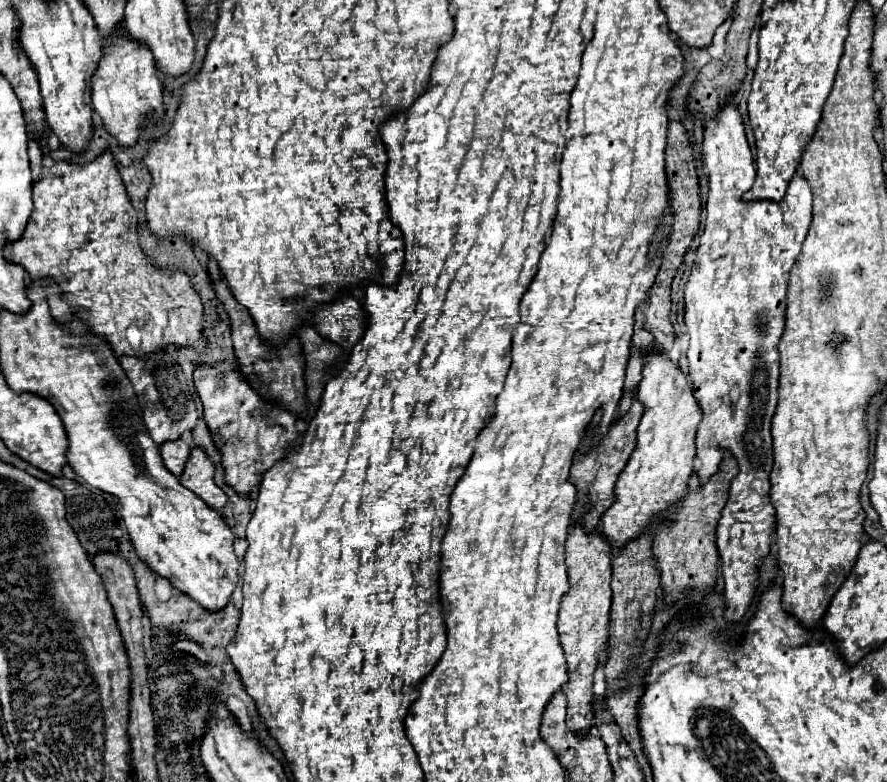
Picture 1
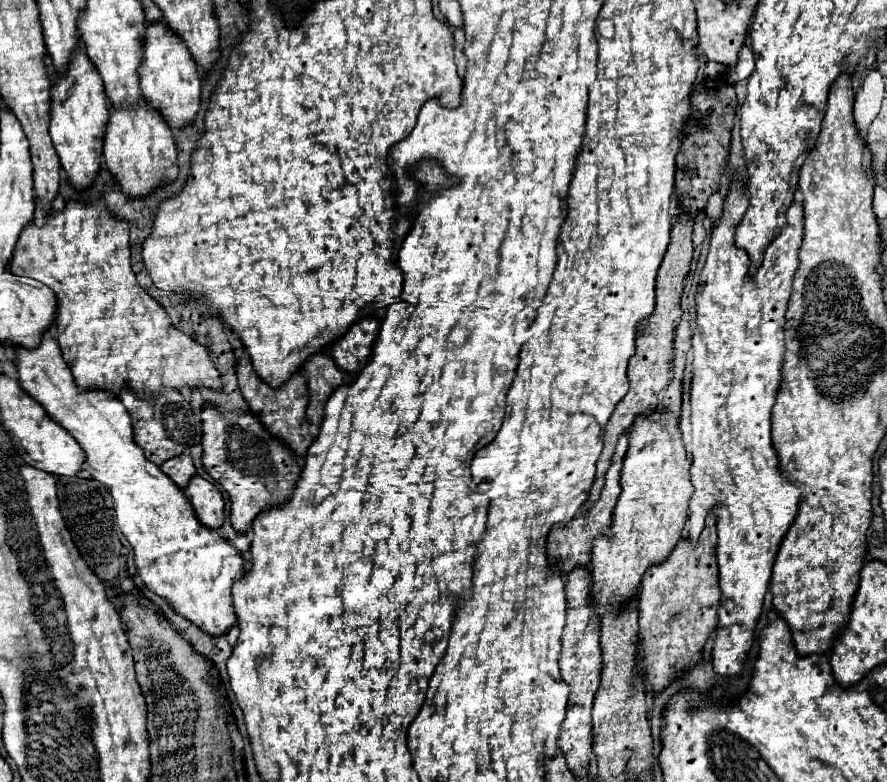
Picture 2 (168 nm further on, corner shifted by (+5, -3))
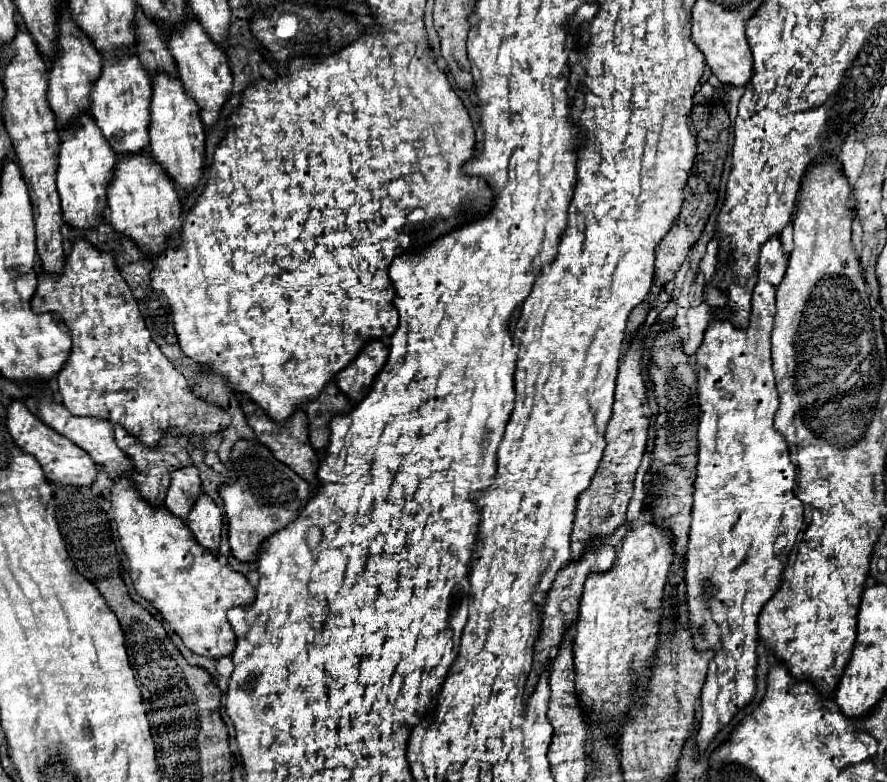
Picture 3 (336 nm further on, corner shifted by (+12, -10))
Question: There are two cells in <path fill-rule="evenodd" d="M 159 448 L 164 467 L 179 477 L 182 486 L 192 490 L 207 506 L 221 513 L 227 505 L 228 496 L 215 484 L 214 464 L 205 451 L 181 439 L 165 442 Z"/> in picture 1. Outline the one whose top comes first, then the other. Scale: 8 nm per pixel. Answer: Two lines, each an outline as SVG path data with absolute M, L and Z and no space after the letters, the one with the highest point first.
M178 439L165 442L160 448L160 454L164 467L176 477L180 477L186 467L193 446L186 444L184 440Z
M193 445L186 467L180 475L180 483L187 490L192 490L196 496L202 498L207 506L221 513L228 502L228 496L214 482L215 468L202 448Z

